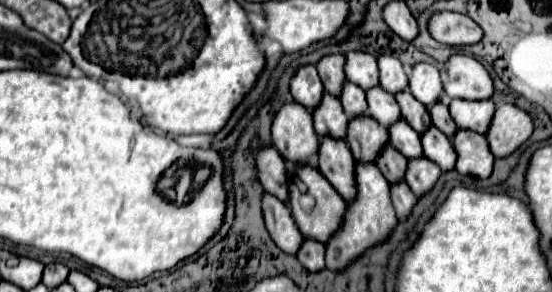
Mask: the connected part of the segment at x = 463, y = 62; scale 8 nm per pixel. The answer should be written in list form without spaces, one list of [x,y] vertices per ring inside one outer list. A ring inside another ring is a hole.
[[[455,54],[445,68],[449,74],[449,82],[445,84],[445,94],[449,100],[489,100],[493,96],[493,78],[473,56]]]

